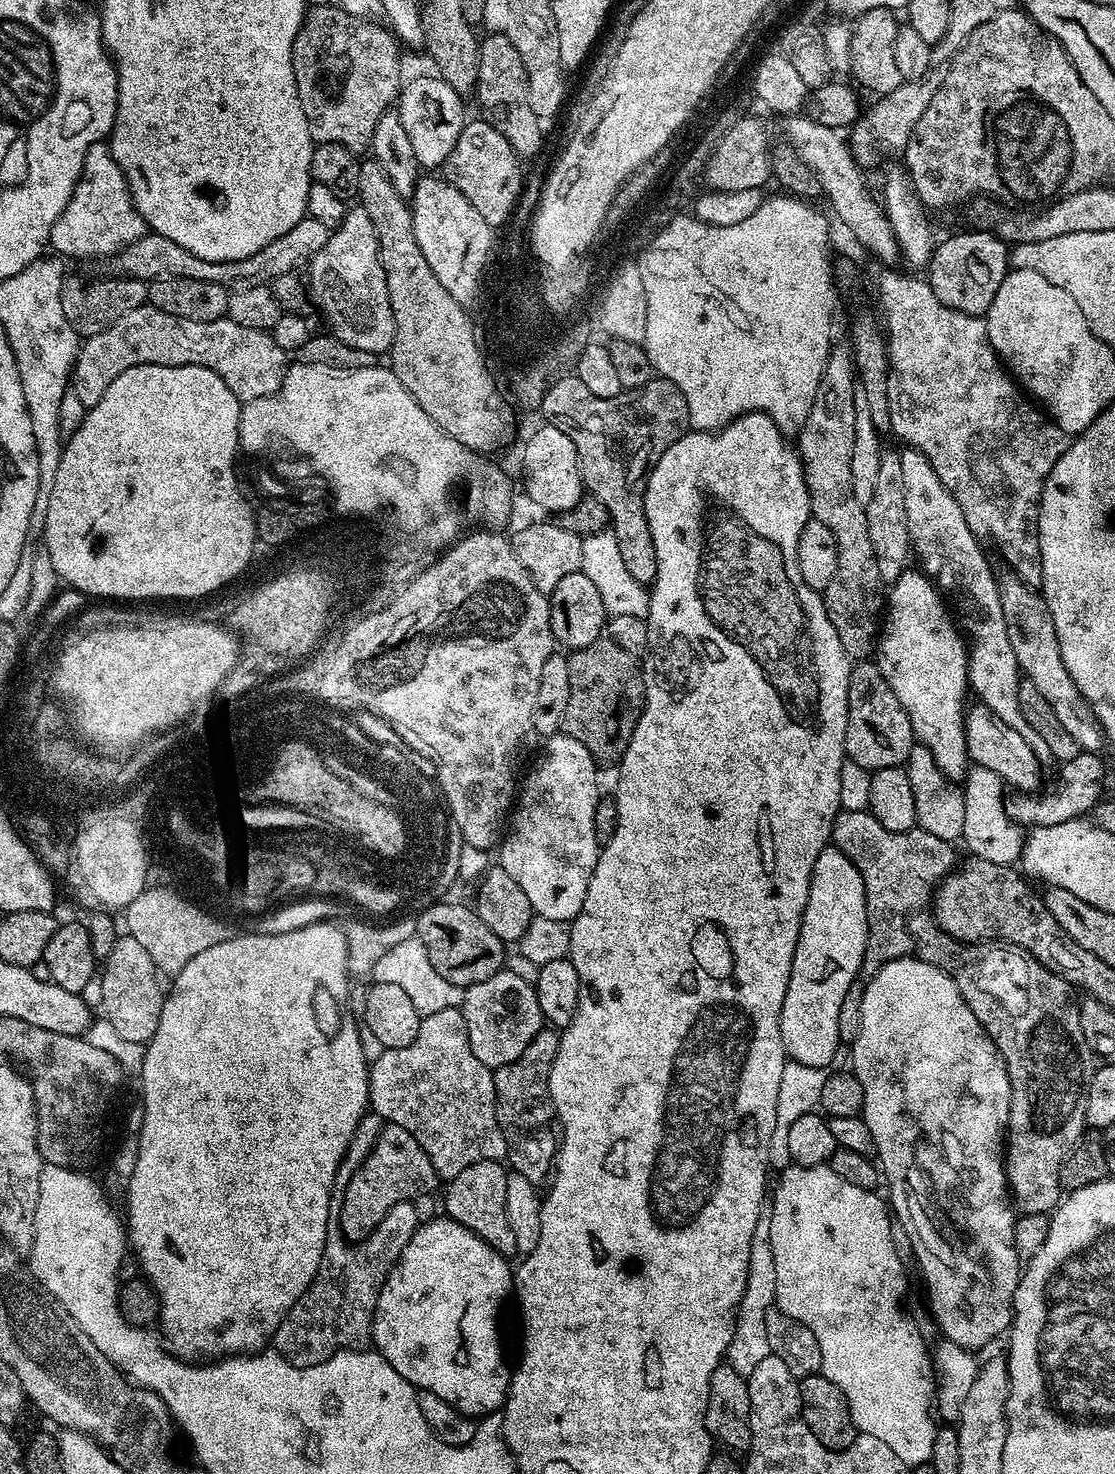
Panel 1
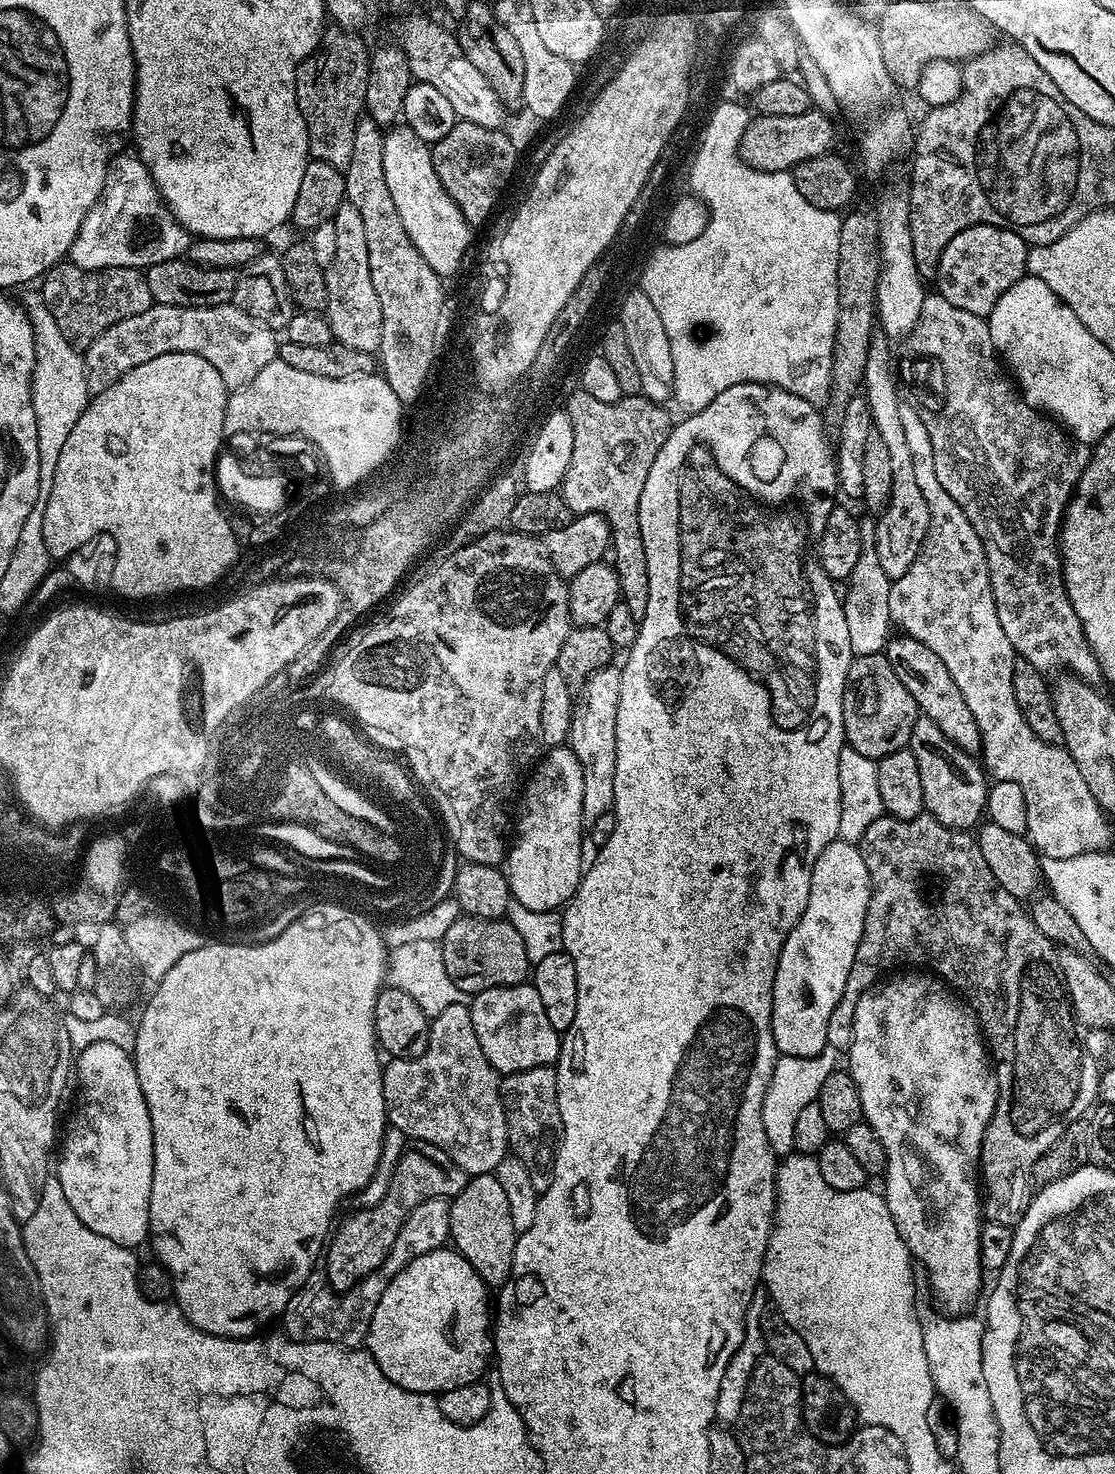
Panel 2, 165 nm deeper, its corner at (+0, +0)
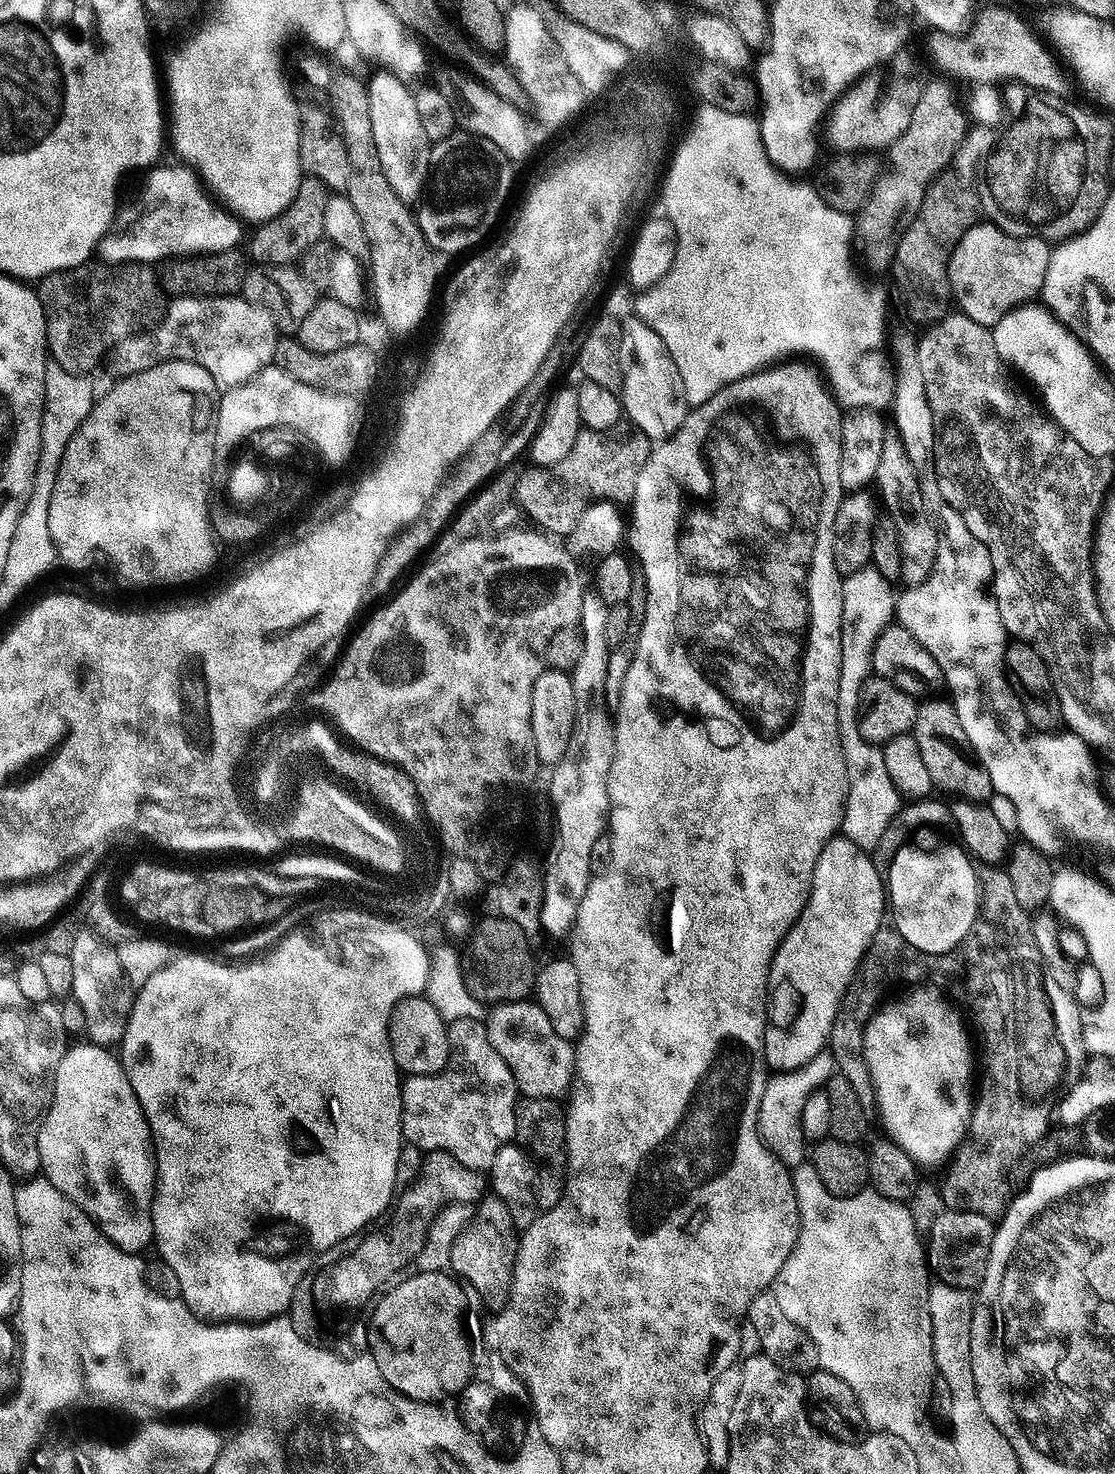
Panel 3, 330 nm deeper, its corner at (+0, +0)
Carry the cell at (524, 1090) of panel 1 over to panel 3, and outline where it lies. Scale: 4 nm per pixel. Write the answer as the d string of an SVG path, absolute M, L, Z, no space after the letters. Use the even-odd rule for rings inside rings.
M529 1096L521 1099L516 1105L516 1135L514 1140L538 1165L538 1199L541 1209L553 1208L564 1193L564 1178L568 1166L568 1149L564 1147L566 1142L565 1115L566 1112L561 1101L551 1096Z

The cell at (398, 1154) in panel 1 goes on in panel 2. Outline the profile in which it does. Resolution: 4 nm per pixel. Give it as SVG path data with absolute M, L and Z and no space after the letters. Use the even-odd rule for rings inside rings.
M416 1142L408 1147L403 1149L405 1152L401 1154L388 1180L384 1197L373 1208L364 1208L354 1213L340 1229L337 1227L331 1233L326 1248L328 1262L324 1272L333 1291L343 1294L365 1280L370 1273L377 1272L386 1254L390 1254L390 1246L394 1246L398 1230L402 1230L406 1218L410 1218L412 1211L422 1206L422 1202L448 1200L468 1184L468 1173L462 1171L445 1152L438 1150L438 1146Z

